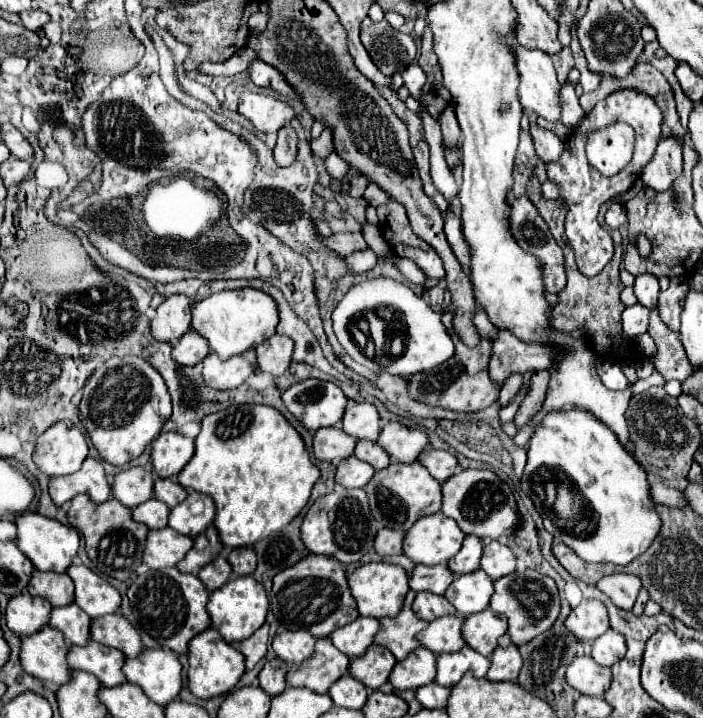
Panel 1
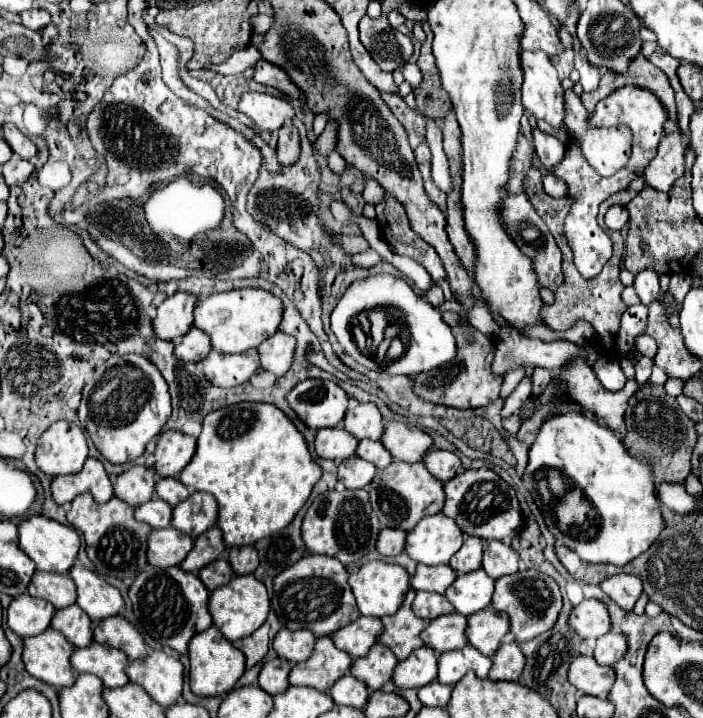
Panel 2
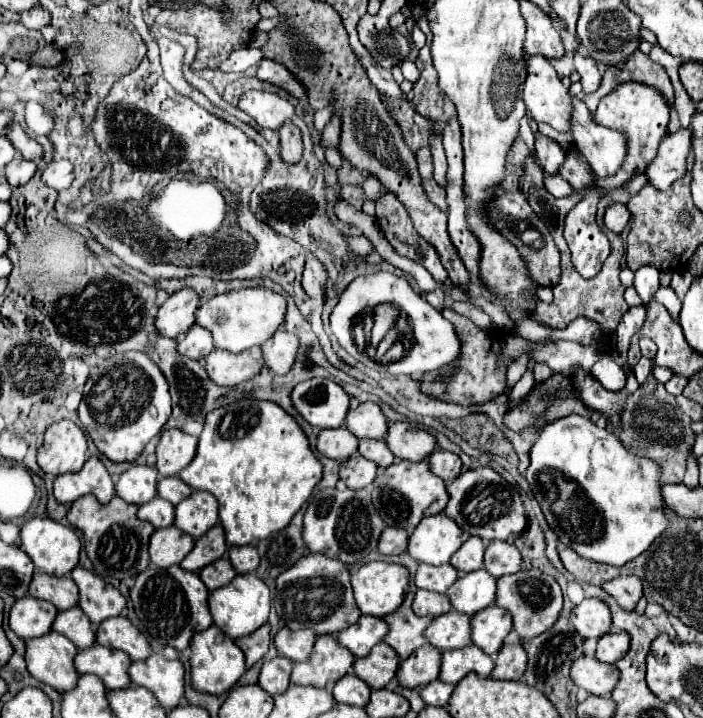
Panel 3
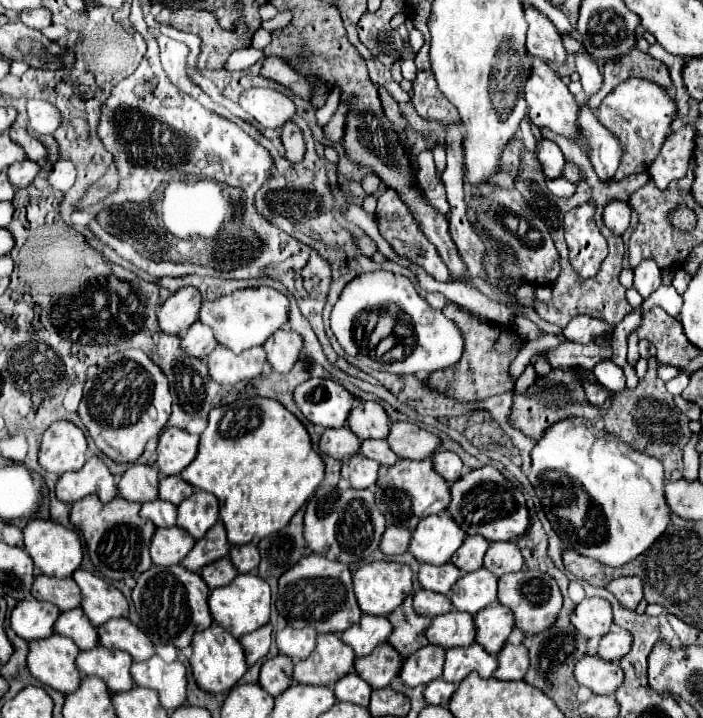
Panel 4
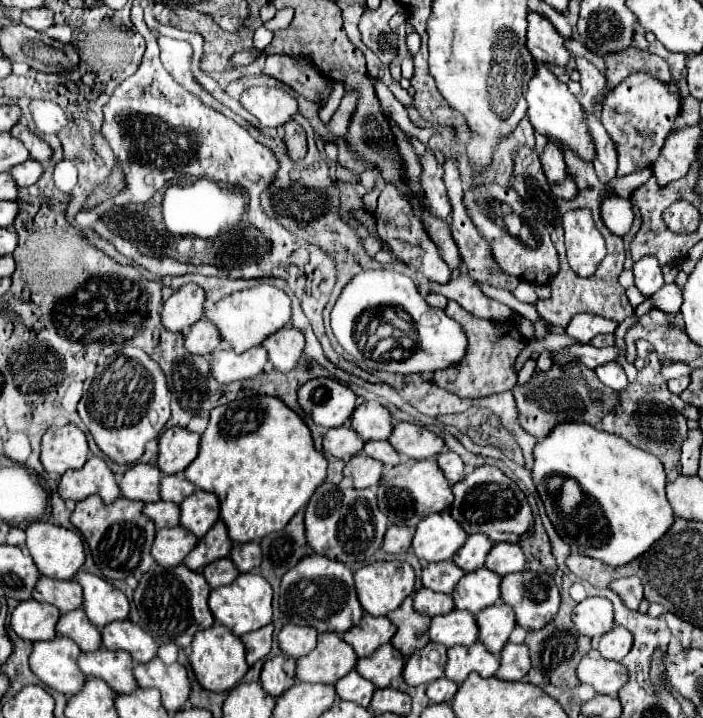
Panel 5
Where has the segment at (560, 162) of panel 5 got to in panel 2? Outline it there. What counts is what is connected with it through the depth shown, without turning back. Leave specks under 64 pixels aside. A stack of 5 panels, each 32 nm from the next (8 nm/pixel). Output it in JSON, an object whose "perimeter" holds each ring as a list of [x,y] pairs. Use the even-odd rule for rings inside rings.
{"perimeter":[[[538,128],[532,130],[532,134],[534,134],[536,156],[540,158],[540,162],[544,164],[544,168],[546,168],[548,172],[552,172],[552,168],[554,168],[556,164],[562,162],[566,148],[564,148],[564,146],[562,146],[554,136],[544,134],[544,132],[540,132]]]}

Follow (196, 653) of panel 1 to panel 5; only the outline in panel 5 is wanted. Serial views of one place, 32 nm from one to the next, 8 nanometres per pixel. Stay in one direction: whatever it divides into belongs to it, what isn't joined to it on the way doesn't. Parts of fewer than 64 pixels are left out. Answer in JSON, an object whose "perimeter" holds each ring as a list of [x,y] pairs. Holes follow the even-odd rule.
{"perimeter":[[[214,624],[206,630],[196,632],[188,660],[190,660],[190,666],[196,674],[196,680],[202,684],[202,688],[206,688],[210,692],[232,690],[248,672],[244,642],[240,640],[240,636],[232,634],[232,630],[228,630],[224,624]]]}

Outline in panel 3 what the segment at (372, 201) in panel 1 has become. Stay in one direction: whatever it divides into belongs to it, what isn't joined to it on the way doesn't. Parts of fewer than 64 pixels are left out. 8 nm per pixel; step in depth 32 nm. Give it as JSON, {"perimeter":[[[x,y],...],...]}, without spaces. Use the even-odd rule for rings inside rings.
{"perimeter":[[[368,176],[364,182],[362,182],[362,188],[364,188],[364,196],[366,198],[372,198],[372,200],[378,200],[378,196],[382,196],[382,184],[380,180],[376,180],[374,176]]]}

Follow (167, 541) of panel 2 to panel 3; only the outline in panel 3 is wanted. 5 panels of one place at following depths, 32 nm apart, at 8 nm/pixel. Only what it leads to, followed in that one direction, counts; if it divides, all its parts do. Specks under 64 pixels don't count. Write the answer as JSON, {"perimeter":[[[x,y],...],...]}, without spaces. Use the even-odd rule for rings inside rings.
{"perimeter":[[[162,528],[154,530],[150,540],[150,560],[158,568],[170,568],[180,564],[184,556],[194,548],[194,538],[180,528]]]}

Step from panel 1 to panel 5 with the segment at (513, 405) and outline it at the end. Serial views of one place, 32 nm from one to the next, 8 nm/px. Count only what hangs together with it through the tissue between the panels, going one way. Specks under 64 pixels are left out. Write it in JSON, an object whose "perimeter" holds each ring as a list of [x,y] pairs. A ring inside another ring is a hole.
{"perimeter":[[[528,358],[526,362],[524,362],[524,366],[522,366],[521,371],[518,373],[518,380],[519,384],[525,384],[530,380],[532,374],[534,374],[536,370],[536,360],[534,358]]]}

